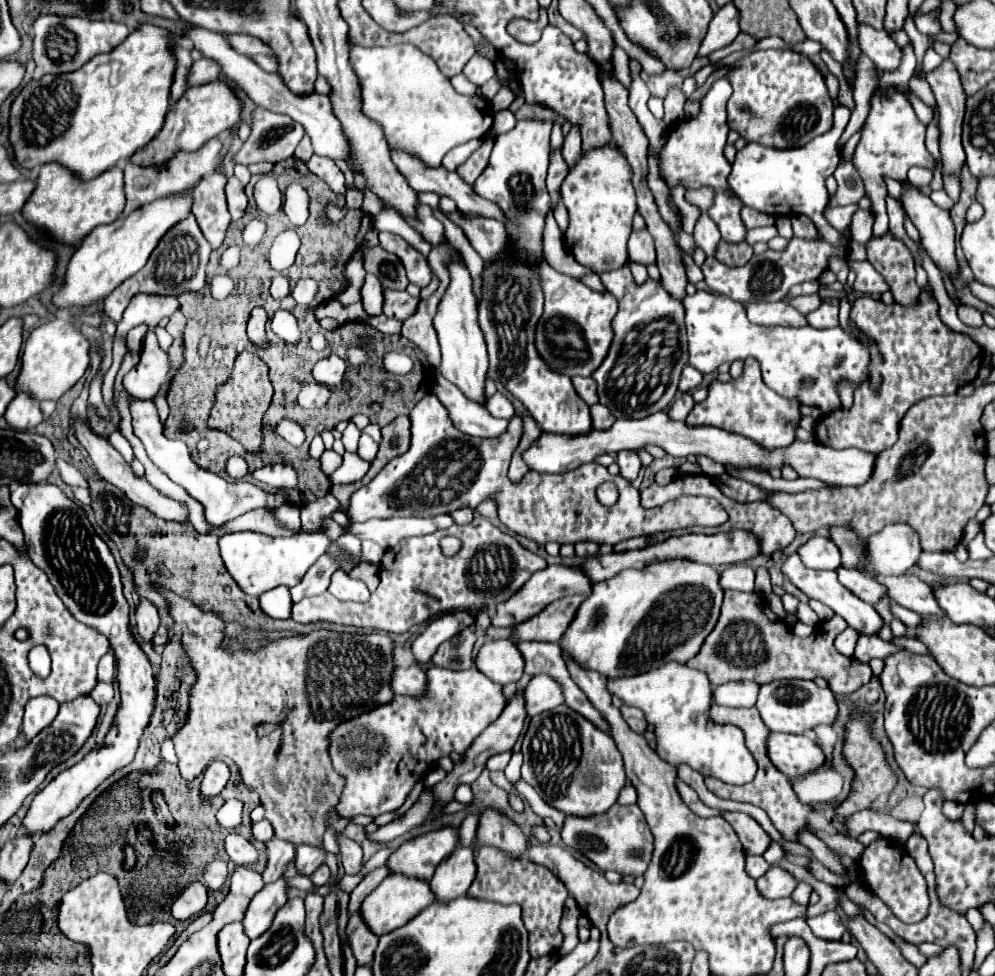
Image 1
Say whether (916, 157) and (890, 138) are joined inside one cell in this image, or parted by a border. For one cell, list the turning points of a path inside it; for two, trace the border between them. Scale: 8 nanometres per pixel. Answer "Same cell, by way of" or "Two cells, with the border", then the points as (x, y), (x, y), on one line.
Same cell, by way of (906, 146)

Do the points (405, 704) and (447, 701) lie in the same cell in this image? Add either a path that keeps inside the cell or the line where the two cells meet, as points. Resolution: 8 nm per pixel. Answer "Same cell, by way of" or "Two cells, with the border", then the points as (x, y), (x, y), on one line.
Same cell, by way of (426, 706)

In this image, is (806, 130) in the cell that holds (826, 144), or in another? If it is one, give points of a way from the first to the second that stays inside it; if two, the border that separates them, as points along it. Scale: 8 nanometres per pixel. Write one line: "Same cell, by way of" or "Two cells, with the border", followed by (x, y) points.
Two cells, with the border (753, 142), (780, 150), (804, 147), (809, 141), (813, 141), (813, 139), (819, 138), (819, 135), (824, 135), (827, 131), (831, 130), (835, 103)

